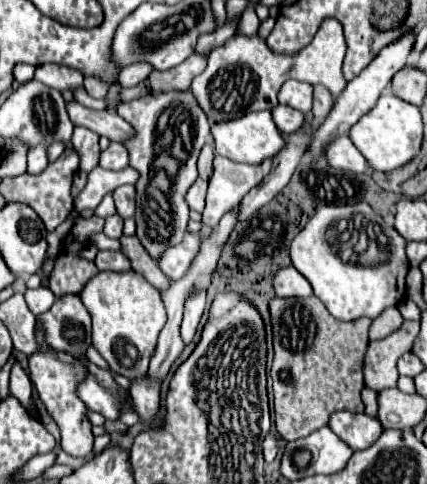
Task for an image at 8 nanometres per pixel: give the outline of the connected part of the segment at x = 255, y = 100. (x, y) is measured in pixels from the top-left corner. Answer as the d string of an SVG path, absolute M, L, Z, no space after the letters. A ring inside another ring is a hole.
M325 19L313 41L297 55L281 55L269 51L265 39L259 35L235 35L209 53L207 69L193 79L191 91L195 93L211 123L231 121L253 111L275 107L277 91L287 79L297 79L311 85L321 83L337 97L347 85L341 73L343 41L343 27L335 19Z

